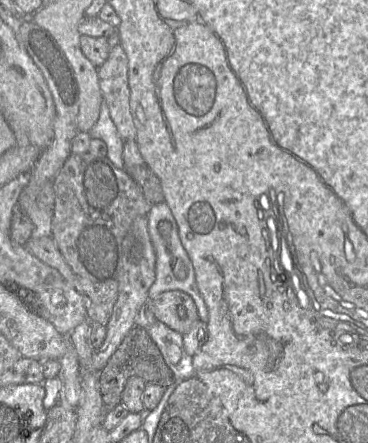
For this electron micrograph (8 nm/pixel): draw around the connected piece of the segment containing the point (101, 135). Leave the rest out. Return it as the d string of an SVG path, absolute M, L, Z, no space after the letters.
M102 101L100 116L97 123L89 131L91 138L101 139L107 145L107 157L113 164L124 169L123 146L124 140L120 137L118 130L113 123L107 103Z

